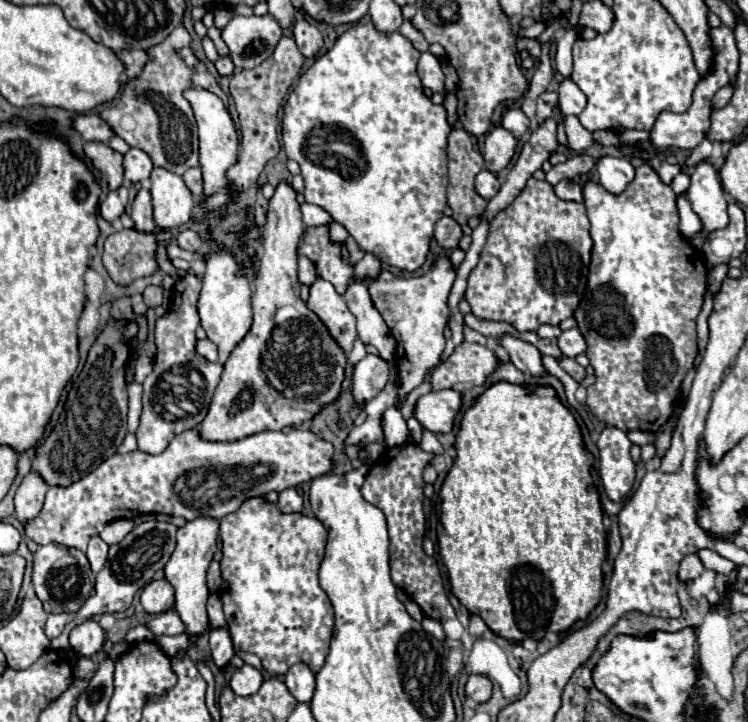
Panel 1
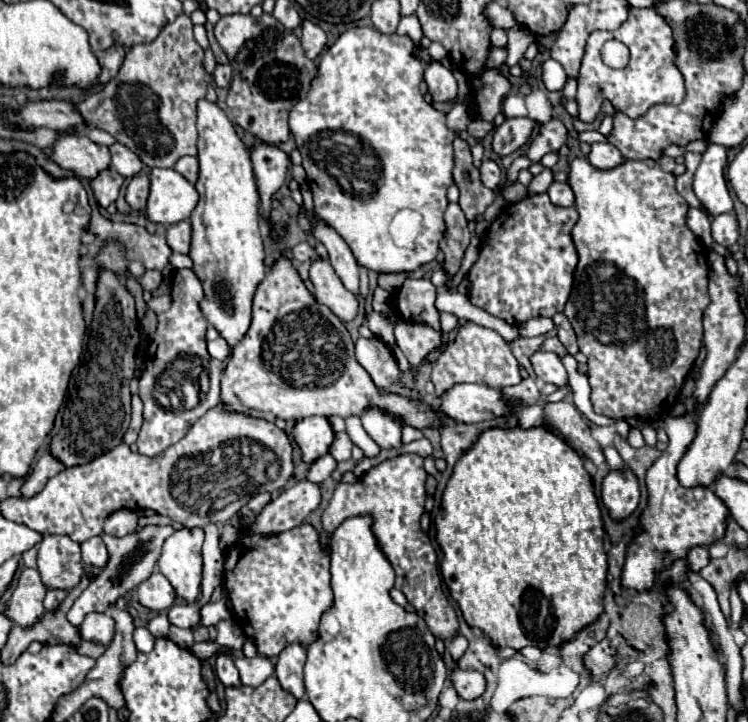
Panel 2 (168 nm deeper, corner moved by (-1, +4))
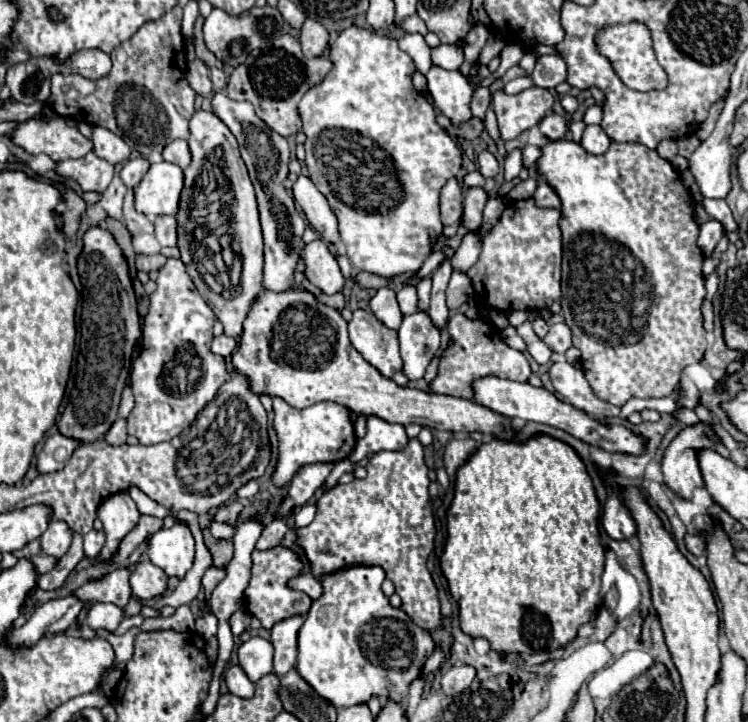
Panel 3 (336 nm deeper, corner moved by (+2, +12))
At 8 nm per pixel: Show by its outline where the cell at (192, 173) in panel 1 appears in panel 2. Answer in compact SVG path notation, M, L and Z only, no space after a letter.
M183 156L179 158L179 162L175 164L175 170L185 176L191 184L197 182L197 176L199 176L199 160L195 156Z

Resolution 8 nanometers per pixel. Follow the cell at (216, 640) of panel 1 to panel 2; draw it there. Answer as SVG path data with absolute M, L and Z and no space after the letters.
M217 654L217 662L215 662L215 672L217 678L225 684L225 686L239 686L239 672L233 664L233 658L229 654Z

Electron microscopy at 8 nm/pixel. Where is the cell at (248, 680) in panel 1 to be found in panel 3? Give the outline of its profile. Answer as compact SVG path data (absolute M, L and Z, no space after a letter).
M262 636L250 638L238 650L240 668L246 672L246 676L252 682L258 682L262 676L274 672L272 656L274 656L274 648L272 648L270 640L264 640Z

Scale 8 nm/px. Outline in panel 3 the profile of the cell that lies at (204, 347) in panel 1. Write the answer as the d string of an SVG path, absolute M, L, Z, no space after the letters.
M222 334L222 336L216 336L214 342L212 342L212 352L214 354L220 354L220 356L230 356L234 350L236 350L236 340Z

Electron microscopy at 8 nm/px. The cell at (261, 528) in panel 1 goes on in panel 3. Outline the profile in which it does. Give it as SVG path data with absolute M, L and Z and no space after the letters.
M276 546L276 548L266 550L266 552L254 550L252 560L254 560L252 580L244 592L246 594L246 610L252 616L258 616L266 630L270 630L276 622L280 622L284 618L290 618L294 614L304 614L310 610L312 600L304 592L296 592L296 590L290 590L286 586L286 582L292 576L298 576L302 570L302 562L298 560L298 556L292 550L282 548L282 546Z

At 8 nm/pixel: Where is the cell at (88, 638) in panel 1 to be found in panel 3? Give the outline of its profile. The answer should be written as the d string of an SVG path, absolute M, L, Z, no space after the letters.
M96 602L92 604L88 616L86 616L86 624L90 628L104 628L104 630L110 630L114 632L118 628L118 624L122 622L124 618L124 612L122 608L118 608L116 604L102 604L102 602Z

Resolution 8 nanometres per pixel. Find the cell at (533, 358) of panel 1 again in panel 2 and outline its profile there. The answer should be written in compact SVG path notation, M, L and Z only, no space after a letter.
M539 348L537 352L531 354L529 360L531 360L531 366L533 366L539 380L551 382L555 386L567 384L567 370L565 370L565 366L557 354L545 352L543 348Z

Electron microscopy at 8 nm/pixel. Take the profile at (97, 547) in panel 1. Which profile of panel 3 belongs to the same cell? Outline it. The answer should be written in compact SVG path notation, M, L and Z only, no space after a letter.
M90 530L84 534L84 554L86 558L94 558L104 546L104 532L102 530Z

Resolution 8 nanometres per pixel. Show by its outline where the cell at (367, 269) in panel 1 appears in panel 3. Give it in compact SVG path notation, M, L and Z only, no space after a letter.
M368 416L368 432L362 438L362 458L382 450L402 450L408 444L404 426L384 422L376 416Z

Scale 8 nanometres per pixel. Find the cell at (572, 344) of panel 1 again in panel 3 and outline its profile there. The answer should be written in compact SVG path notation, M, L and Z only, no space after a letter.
M562 322L562 324L552 324L548 334L542 338L546 342L546 346L552 350L552 352L558 352L558 354L564 354L570 346L572 346L572 334L570 334L570 328Z

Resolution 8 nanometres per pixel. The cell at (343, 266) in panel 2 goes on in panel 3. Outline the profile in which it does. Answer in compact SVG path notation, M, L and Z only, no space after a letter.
M298 176L292 192L294 192L296 204L300 204L300 208L304 210L310 226L314 230L318 230L326 242L330 242L330 244L338 242L340 234L336 228L336 216L330 210L324 194L318 192L318 188L312 184L312 180L308 176Z

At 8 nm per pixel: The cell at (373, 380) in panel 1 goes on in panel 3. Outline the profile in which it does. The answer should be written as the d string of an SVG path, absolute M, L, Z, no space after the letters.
M354 310L348 322L352 346L386 378L402 370L398 332L390 330L370 310Z

